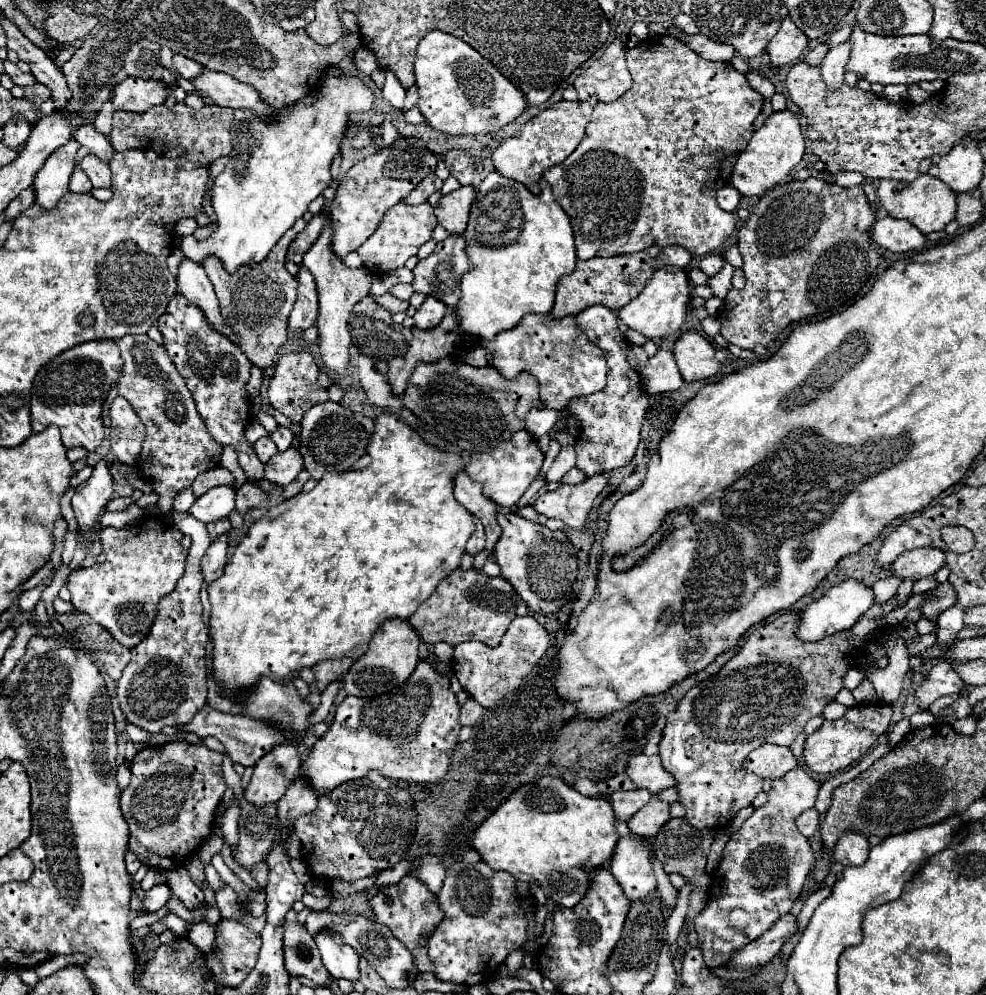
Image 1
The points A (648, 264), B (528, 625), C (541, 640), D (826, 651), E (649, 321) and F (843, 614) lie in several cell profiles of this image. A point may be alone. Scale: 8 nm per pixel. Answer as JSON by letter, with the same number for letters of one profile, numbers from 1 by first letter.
{"A":1,"B":2,"C":2,"D":3,"E":4,"F":5}

